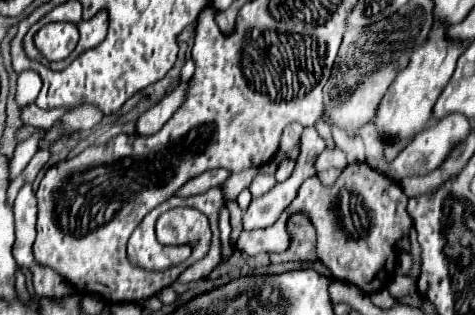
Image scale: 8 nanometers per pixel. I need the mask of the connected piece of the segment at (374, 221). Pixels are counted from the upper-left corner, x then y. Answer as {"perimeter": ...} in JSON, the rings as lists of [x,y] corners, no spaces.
{"perimeter":[[[355,163],[347,165],[331,187],[323,185],[317,177],[307,179],[281,217],[267,229],[243,231],[237,249],[247,255],[285,251],[290,245],[287,219],[303,211],[317,231],[317,261],[329,269],[335,281],[345,281],[359,287],[363,293],[373,293],[391,281],[393,275],[389,273],[395,269],[397,259],[395,245],[411,231],[413,221],[405,207],[407,195],[399,183],[387,179],[367,163]]]}

